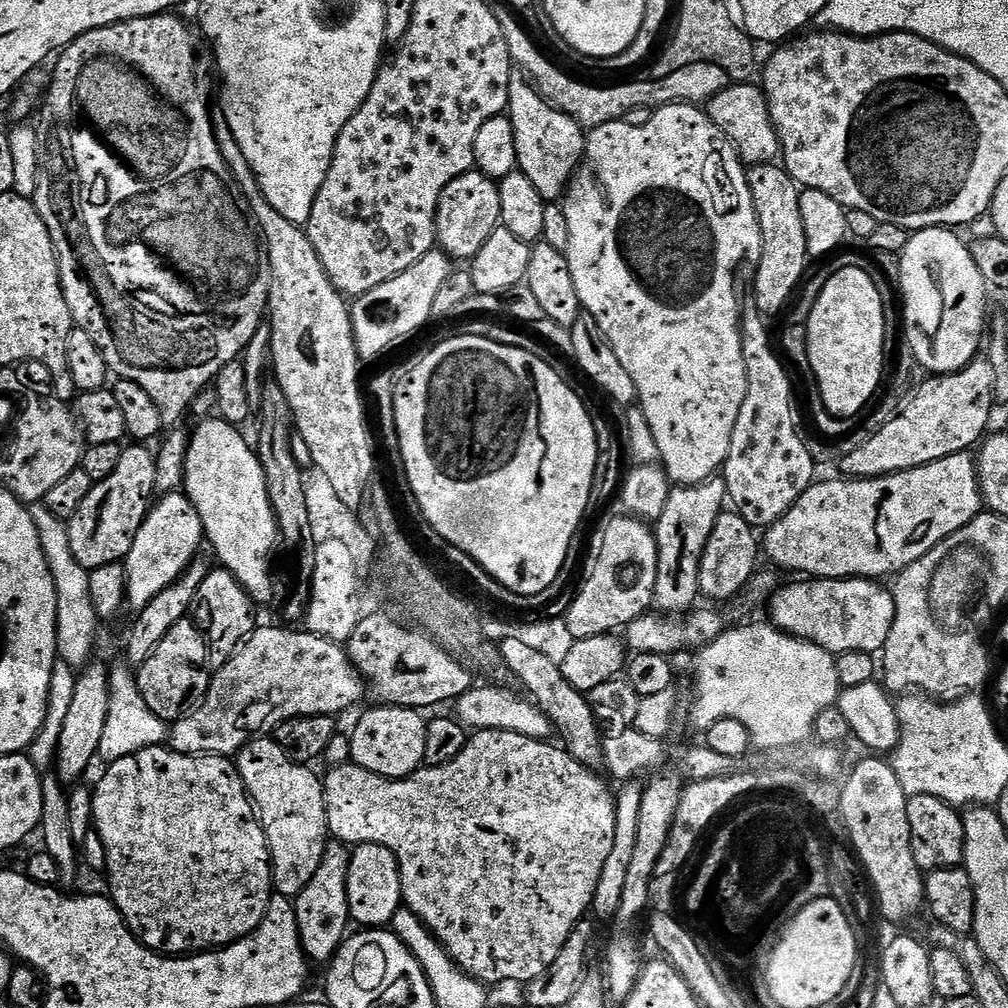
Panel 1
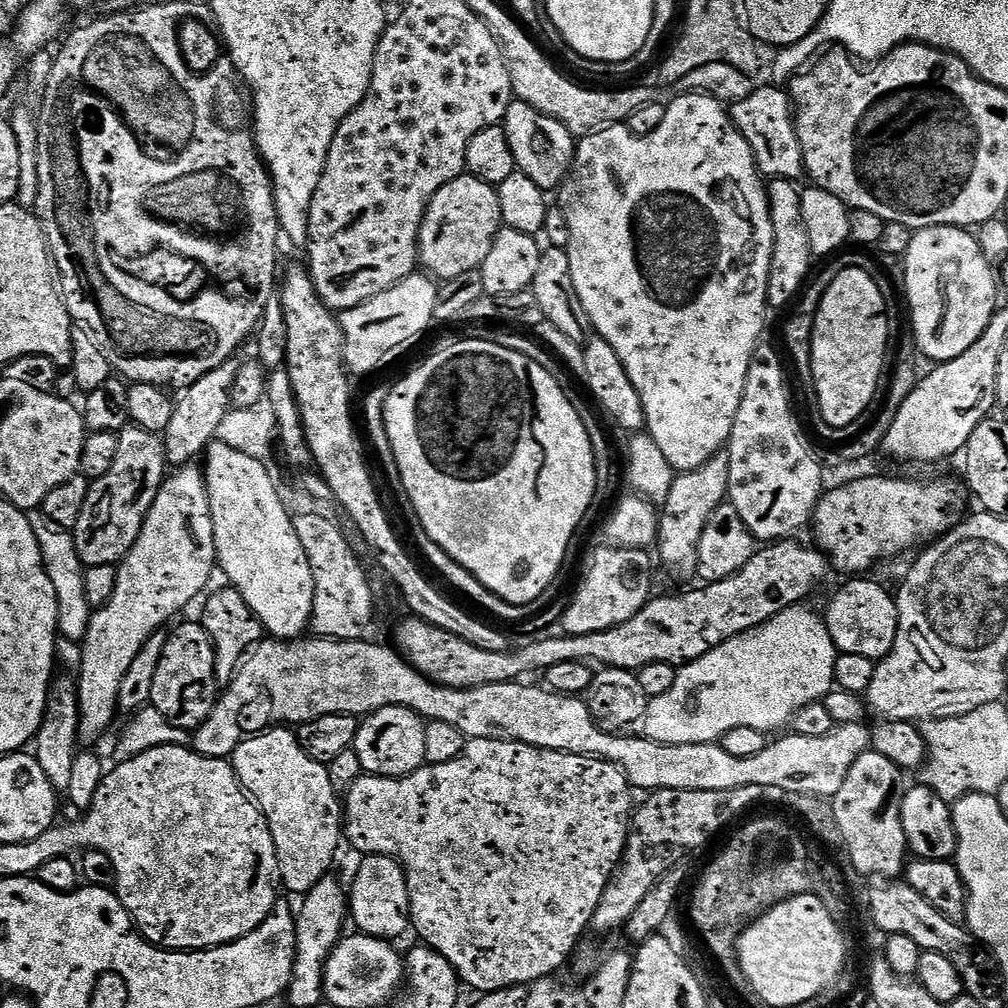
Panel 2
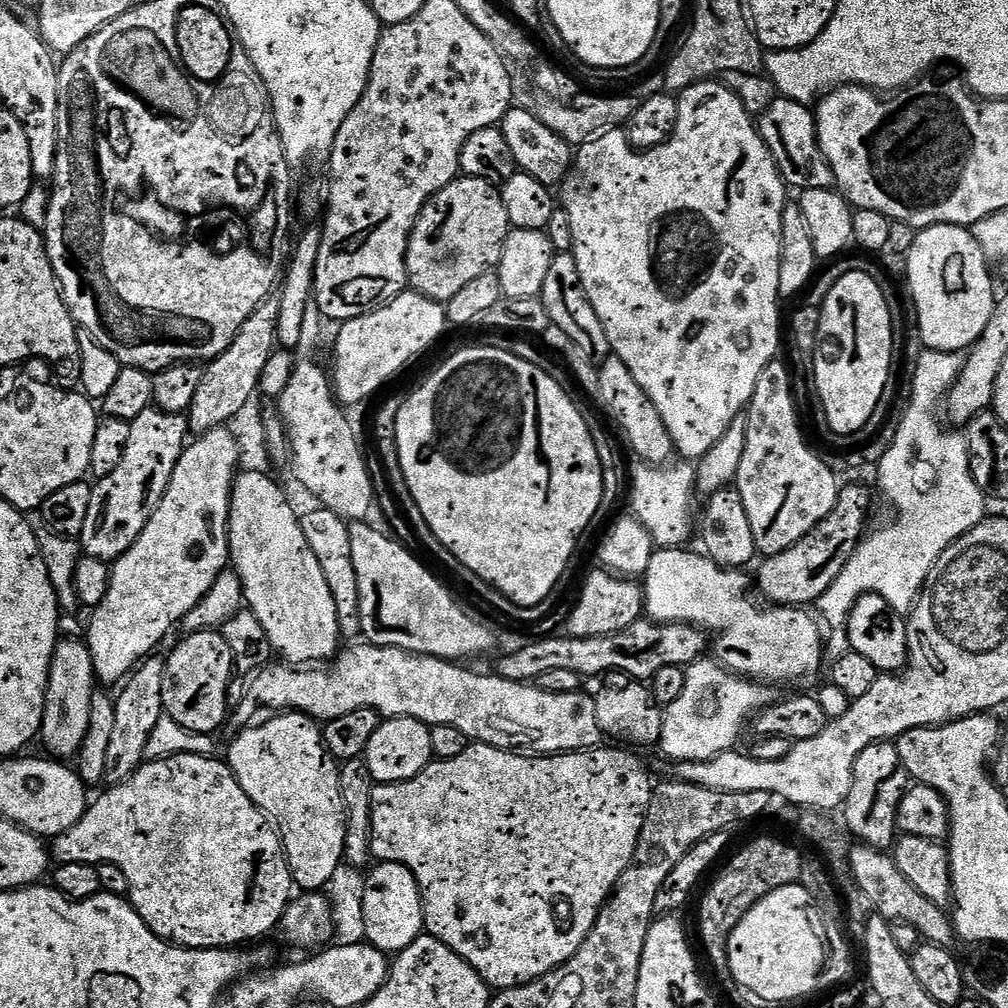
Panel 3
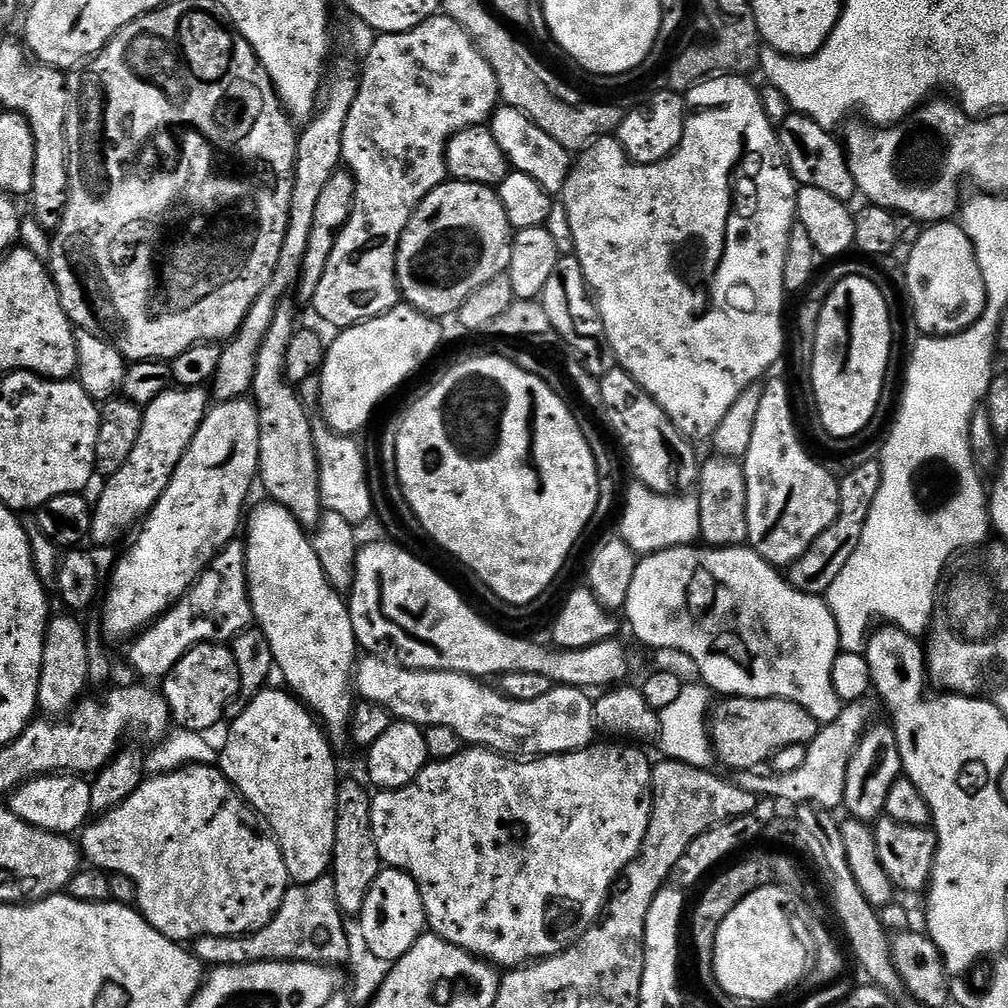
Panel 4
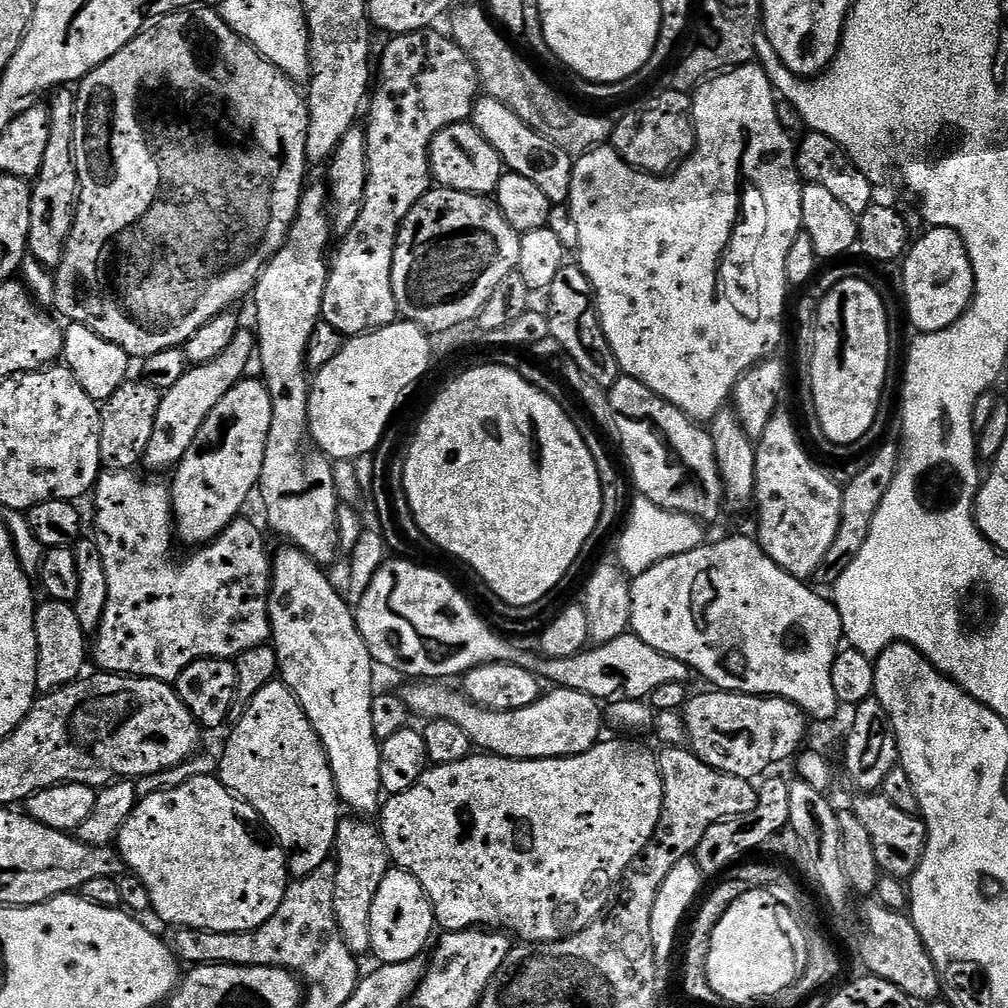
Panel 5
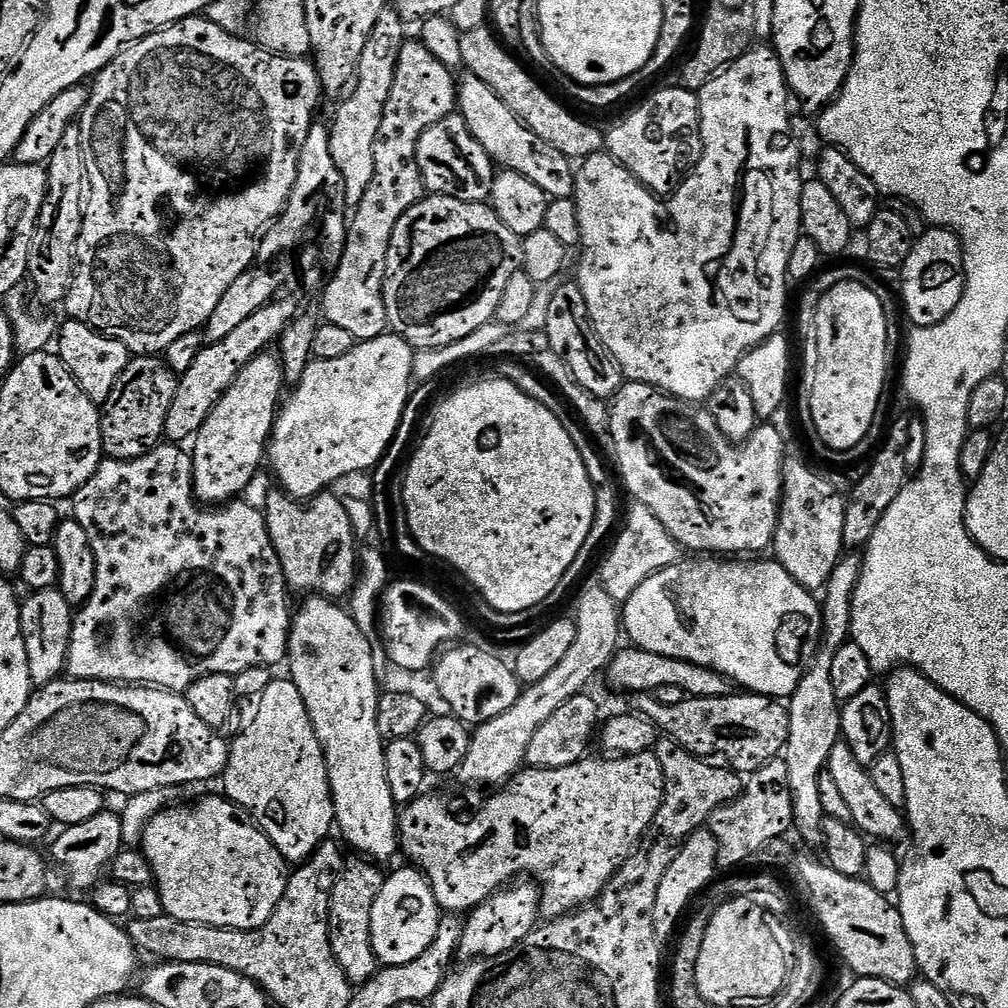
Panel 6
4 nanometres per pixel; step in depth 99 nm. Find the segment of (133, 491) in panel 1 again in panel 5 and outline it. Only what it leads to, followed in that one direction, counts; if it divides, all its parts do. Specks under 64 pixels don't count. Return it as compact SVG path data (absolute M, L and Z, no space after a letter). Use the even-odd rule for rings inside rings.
M241 330L234 334L234 342L226 346L219 358L214 362L197 364L189 367L187 372L174 382L174 386L163 389L158 406L158 418L154 418L154 432L150 434L150 446L146 446L143 467L153 468L153 473L160 474L163 468L175 469L181 458L190 450L190 442L198 438L198 430L202 430L202 422L226 398L226 394L239 380L249 375L248 367L253 367L254 357L257 355L256 334L252 330Z

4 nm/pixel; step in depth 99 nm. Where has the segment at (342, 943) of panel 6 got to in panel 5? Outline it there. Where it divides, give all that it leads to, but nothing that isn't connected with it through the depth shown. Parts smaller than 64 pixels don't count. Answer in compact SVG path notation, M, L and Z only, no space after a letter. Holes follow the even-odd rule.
M341 819L336 831L336 847L334 863L336 865L336 885L334 886L334 914L336 925L346 942L346 946L354 954L367 953L372 947L370 942L370 906L374 906L374 894L378 894L378 886L382 886L382 878L386 878L390 867L388 851L384 839L380 837L380 829L375 823L367 824L367 819Z

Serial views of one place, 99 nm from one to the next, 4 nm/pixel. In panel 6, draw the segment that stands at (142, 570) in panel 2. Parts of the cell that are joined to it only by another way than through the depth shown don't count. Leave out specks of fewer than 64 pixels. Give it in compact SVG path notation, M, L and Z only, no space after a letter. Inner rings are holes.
M261 354L234 378L230 390L226 390L218 406L214 406L190 448L192 485L201 504L223 506L235 501L239 492L251 486L260 463L263 465L266 460L266 449L282 407L280 391L283 388L286 388L286 381L279 355Z

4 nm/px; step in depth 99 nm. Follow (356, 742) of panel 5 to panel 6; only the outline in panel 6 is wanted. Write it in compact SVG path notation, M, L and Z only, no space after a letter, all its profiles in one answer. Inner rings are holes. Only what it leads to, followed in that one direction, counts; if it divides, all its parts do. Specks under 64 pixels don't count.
M312 594L301 608L295 609L292 618L292 633L288 639L288 659L290 678L306 702L310 722L324 748L324 760L328 764L328 781L332 787L332 801L336 811L336 824L344 831L344 836L357 848L359 855L373 861L388 860L398 852L398 805L390 794L390 782L386 778L386 741L378 730L378 702L382 687L376 681L376 660L372 657L372 643L362 634L347 607L339 608L339 603L329 597Z

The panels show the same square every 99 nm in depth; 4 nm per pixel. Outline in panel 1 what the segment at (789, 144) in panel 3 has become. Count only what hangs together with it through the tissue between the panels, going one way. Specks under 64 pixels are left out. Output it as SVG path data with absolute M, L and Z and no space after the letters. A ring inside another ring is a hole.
M732 82L708 100L706 111L714 126L728 136L729 142L740 153L740 161L744 165L770 164L780 156L780 139L770 118L768 99L759 83Z

